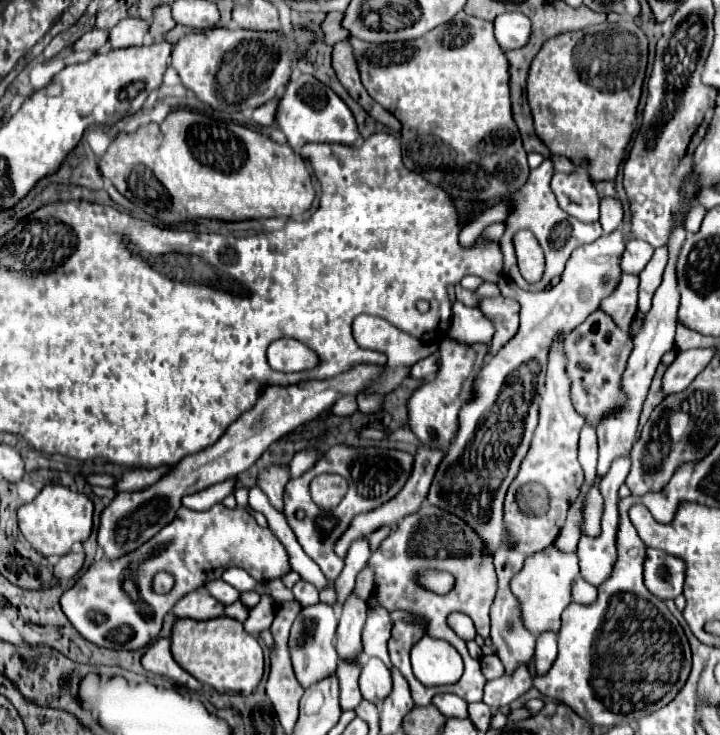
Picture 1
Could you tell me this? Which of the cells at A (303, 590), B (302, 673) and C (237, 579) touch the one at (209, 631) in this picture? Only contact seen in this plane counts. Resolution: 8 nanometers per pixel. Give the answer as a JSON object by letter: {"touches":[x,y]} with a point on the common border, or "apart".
{"A":"apart","B":"apart","C":"apart"}

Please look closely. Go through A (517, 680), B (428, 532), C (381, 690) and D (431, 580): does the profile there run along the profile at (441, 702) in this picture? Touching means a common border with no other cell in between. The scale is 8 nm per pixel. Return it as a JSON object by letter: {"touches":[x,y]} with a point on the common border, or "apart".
{"A":"apart","B":{"touches":[453,694]},"C":"apart","D":"apart"}

